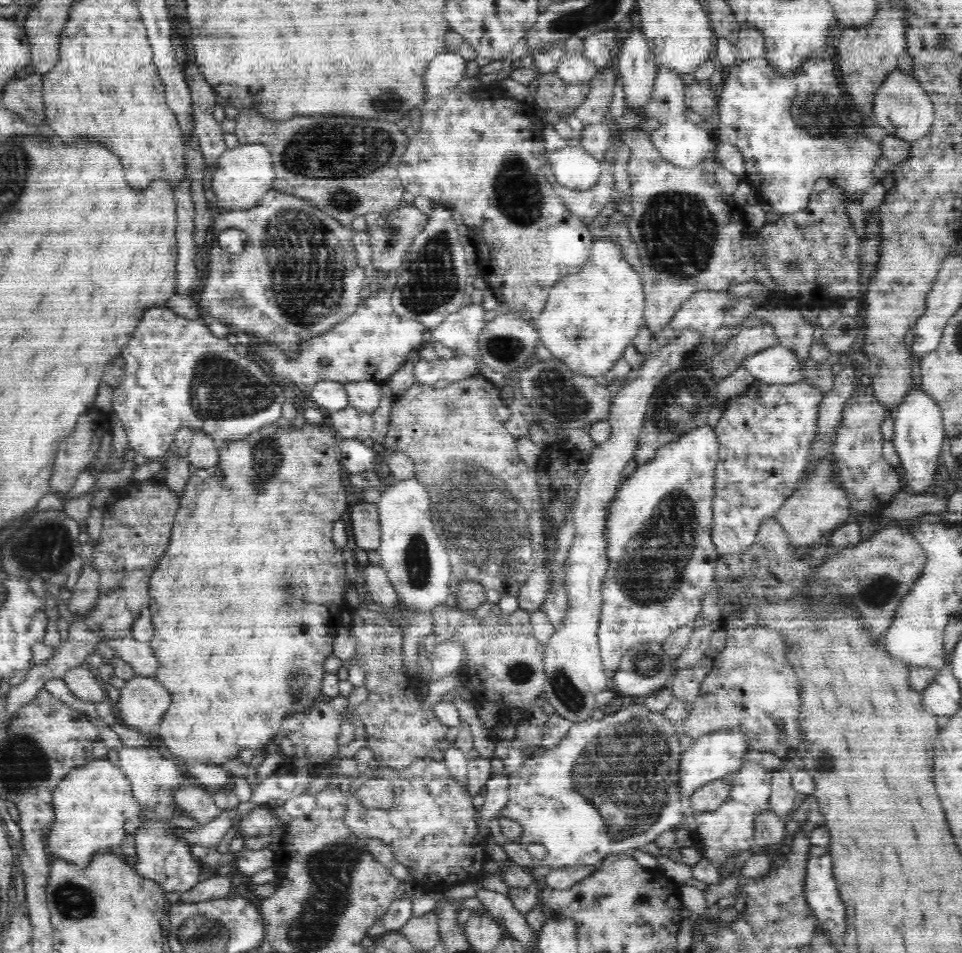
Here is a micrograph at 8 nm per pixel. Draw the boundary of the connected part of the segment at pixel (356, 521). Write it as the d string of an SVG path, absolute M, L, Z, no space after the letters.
M362 501L350 508L350 524L356 546L362 550L378 550L381 543L379 508Z

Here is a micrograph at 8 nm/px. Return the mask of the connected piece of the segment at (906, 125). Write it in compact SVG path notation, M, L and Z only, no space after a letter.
M896 67L889 72L875 94L873 118L886 130L887 134L912 143L930 132L936 116L933 102L926 90L922 88L920 81L912 74L906 74Z

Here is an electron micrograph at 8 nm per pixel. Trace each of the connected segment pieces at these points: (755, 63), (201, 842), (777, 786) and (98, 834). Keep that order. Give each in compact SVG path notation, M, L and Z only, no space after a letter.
M748 58L737 62L728 70L718 92L718 127L713 134L716 142L731 144L740 150L748 160L744 163L745 173L741 177L752 188L753 198L766 202L774 208L774 217L788 215L805 210L810 202L816 181L828 176L830 184L846 192L848 202L852 196L860 196L876 184L872 168L876 168L880 154L878 144L872 144L864 138L864 130L858 122L852 120L852 110L848 98L840 88L840 82L834 72L834 62L802 62L794 74L778 74L773 63L766 58Z
M233 808L221 812L216 818L210 820L208 824L195 827L193 829L176 828L174 835L180 835L185 842L204 848L216 849L222 842L222 837L233 825L242 809Z
M791 767L775 769L771 778L770 810L780 818L794 810L796 797L800 797L792 786Z
M94 758L84 766L70 770L54 789L53 805L55 818L46 844L48 852L81 868L90 866L95 854L104 852L104 848L120 847L127 835L124 831L126 820L137 818L142 810L133 797L128 777L108 758Z

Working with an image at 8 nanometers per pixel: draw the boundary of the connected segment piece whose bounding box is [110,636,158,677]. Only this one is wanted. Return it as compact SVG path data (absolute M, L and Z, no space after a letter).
M132 636L110 642L117 655L136 671L138 676L154 677L158 670L158 659L150 644L136 641Z

